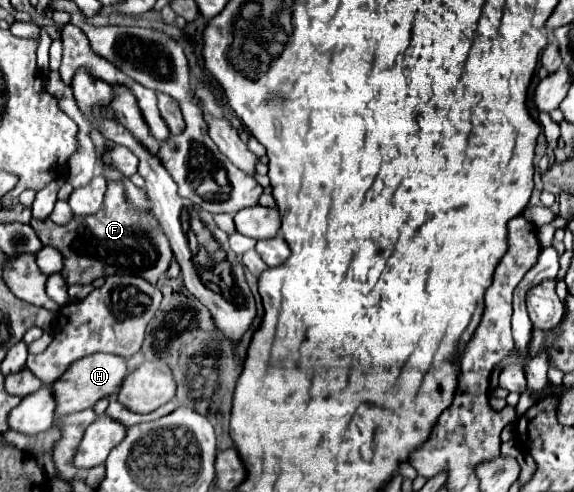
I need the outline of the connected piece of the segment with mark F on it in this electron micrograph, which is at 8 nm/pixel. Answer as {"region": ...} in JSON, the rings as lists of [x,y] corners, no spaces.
{"region":[[[107,185],[103,205],[93,215],[73,215],[65,225],[57,225],[51,219],[31,219],[29,225],[35,229],[43,245],[51,245],[63,253],[61,275],[67,285],[85,285],[111,273],[135,273],[149,283],[155,283],[173,259],[169,239],[157,217],[153,217],[153,211],[141,213],[139,209],[133,209],[133,205],[125,201],[125,189],[121,189],[121,185]]]}

